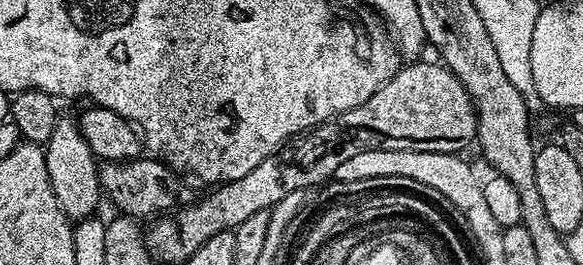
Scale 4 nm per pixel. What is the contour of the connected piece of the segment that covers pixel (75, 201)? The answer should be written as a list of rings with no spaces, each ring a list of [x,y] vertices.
[[[59,117],[44,149],[48,164],[48,180],[52,180],[52,192],[56,192],[56,200],[66,217],[71,220],[91,217],[97,211],[94,209],[98,206],[98,198],[103,197],[102,185],[98,179],[100,162],[95,158],[92,148],[88,148],[88,140],[84,140],[77,121],[73,117]]]

